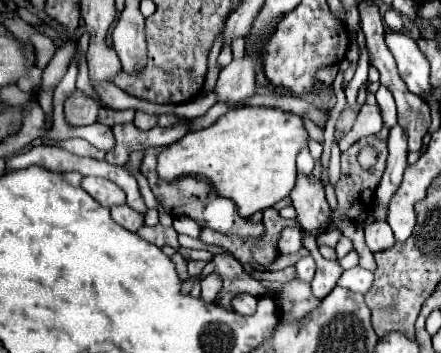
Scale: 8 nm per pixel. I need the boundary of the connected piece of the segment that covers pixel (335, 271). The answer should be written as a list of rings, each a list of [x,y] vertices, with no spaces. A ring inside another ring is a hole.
[[[305,234],[303,240],[301,240],[301,244],[303,244],[307,250],[311,250],[311,256],[313,256],[315,262],[317,262],[317,272],[315,272],[313,282],[311,282],[311,292],[313,292],[315,298],[323,300],[323,298],[335,288],[335,284],[337,284],[339,276],[343,274],[343,270],[341,270],[341,266],[339,266],[335,260],[325,260],[325,258],[319,254],[313,236],[307,236],[307,234]]]

